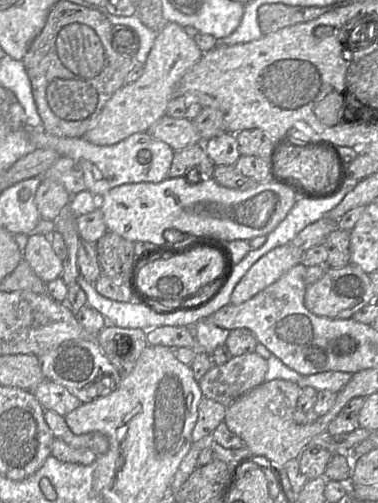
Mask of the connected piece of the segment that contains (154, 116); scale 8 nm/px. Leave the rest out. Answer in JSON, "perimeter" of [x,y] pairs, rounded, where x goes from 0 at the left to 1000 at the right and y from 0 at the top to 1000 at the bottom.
{"perimeter":[[[434,44],[378,129],[378,147],[357,163],[328,167],[299,187],[275,209],[254,245],[220,274],[249,288],[286,290],[357,264],[389,262],[439,227],[444,205],[460,193],[463,169],[534,109],[513,76],[495,70],[481,52]]]}

